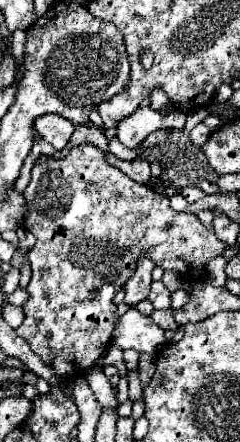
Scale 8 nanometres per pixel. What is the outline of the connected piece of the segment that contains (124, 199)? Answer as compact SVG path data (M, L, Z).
M92 144L72 146L62 160L40 156L32 168L32 180L24 198L28 202L24 228L36 236L36 246L28 252L32 280L28 284L30 300L22 306L26 320L16 332L30 344L32 352L36 352L42 362L56 370L58 378L70 378L88 370L108 348L112 330L118 322L112 298L124 282L132 278L140 258L150 258L156 266L178 272L182 280L196 282L202 280L206 264L224 254L224 250L210 248L212 244L222 244L212 226L204 226L194 214L174 212L164 194L130 180L118 168L110 166L104 152Z

